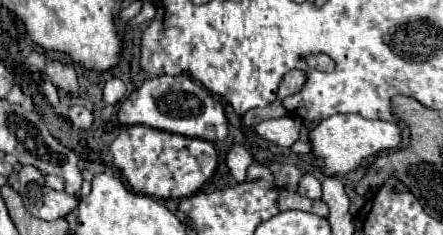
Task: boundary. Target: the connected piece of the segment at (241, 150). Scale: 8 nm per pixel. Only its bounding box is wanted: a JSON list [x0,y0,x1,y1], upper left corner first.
[227,143,253,183]

